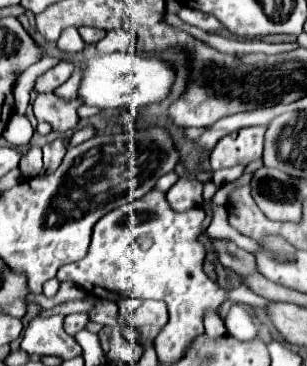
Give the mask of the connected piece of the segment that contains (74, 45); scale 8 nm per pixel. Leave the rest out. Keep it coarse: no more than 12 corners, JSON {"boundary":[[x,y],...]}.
{"boundary":[[65,28],[57,46],[65,52],[85,48],[77,28]]}

